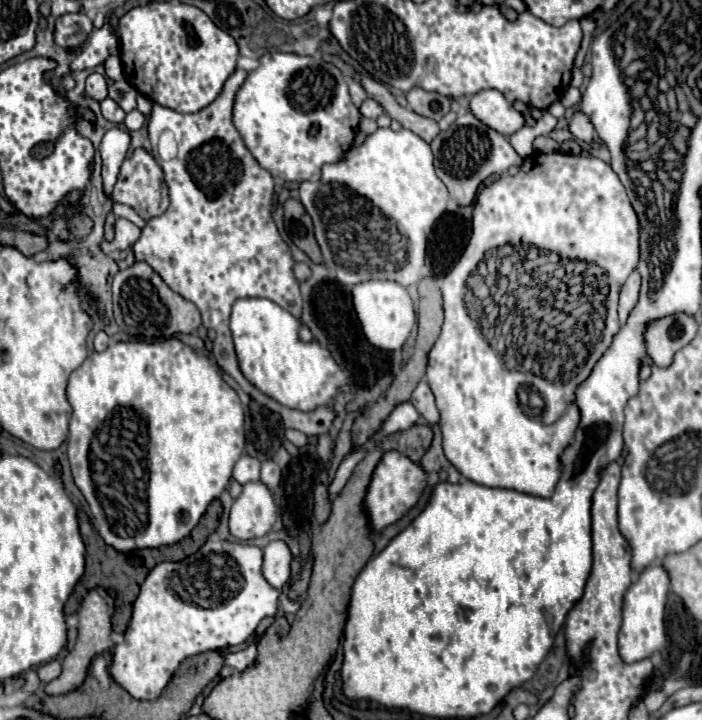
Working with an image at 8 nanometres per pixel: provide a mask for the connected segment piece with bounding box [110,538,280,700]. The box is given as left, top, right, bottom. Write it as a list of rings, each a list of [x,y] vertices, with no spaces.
[[[206,540],[206,544],[182,562],[156,564],[140,586],[140,594],[132,606],[132,620],[124,632],[124,642],[112,648],[110,676],[136,700],[156,700],[184,658],[206,652],[238,646],[256,630],[262,618],[274,616],[278,610],[280,590],[272,588],[262,576],[262,550],[258,546]]]

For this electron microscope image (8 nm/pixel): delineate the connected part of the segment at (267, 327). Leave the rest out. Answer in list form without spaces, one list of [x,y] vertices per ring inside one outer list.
[[[266,298],[236,300],[230,314],[234,348],[246,380],[282,406],[310,412],[318,406],[332,406],[336,394],[350,392],[352,380],[336,354],[324,344],[318,340],[302,342],[298,338],[302,324],[302,320]]]

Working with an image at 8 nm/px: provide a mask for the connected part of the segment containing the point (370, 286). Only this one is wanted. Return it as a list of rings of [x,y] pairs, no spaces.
[[[368,280],[352,286],[352,304],[358,316],[358,322],[362,324],[362,334],[366,340],[380,348],[380,350],[400,350],[412,330],[412,324],[416,320],[412,300],[404,286],[398,282],[388,280]]]

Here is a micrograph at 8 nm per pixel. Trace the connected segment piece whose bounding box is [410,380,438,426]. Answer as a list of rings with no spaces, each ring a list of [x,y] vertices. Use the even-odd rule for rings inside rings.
[[[422,380],[416,390],[412,392],[412,398],[410,402],[414,404],[414,408],[420,412],[420,416],[432,426],[432,424],[438,424],[438,410],[436,410],[436,402],[434,402],[434,394],[428,386],[426,380]]]

